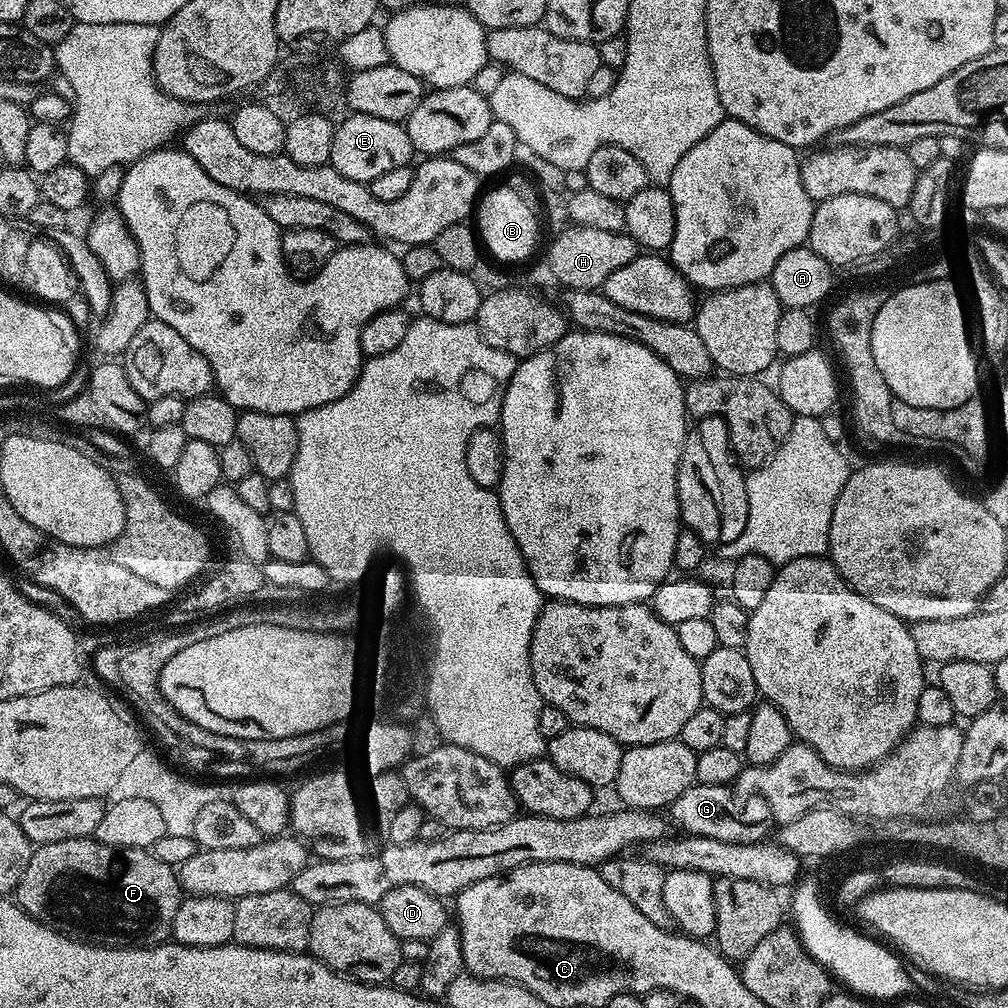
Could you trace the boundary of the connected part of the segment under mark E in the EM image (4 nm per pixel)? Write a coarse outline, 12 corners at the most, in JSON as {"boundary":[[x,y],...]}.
{"boundary":[[358,112],[336,124],[330,164],[368,185],[408,164],[403,123]]}

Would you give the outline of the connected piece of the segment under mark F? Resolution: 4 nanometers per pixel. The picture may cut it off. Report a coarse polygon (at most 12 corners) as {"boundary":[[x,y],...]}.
{"boundary":[[95,838],[33,847],[14,899],[105,948],[171,937],[177,869]]}

